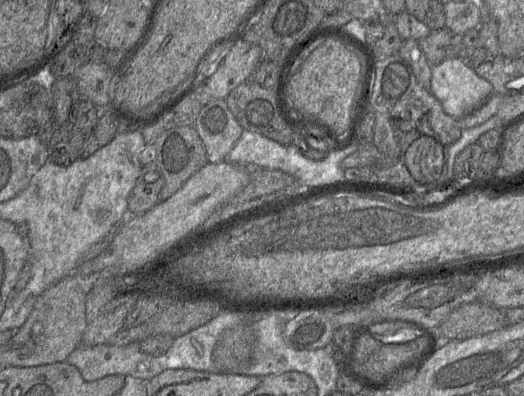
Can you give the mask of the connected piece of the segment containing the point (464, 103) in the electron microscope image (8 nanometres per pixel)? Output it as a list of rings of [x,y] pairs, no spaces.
[[[446,58],[432,67],[430,92],[456,120],[474,112],[493,93],[492,85],[479,77],[468,61]]]

